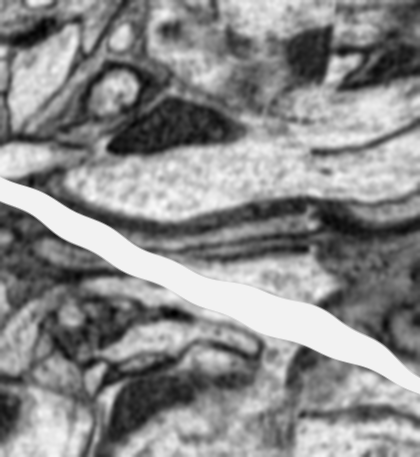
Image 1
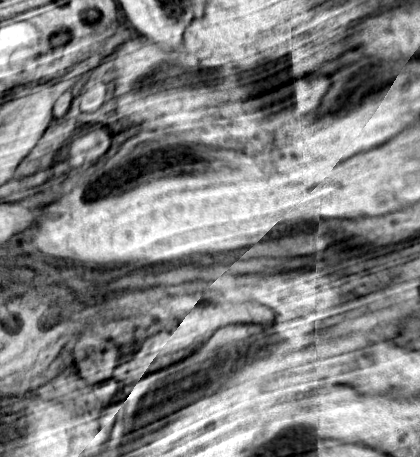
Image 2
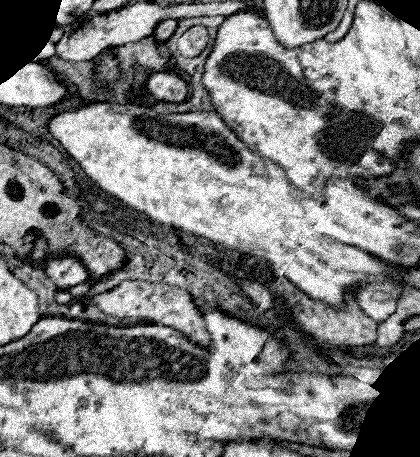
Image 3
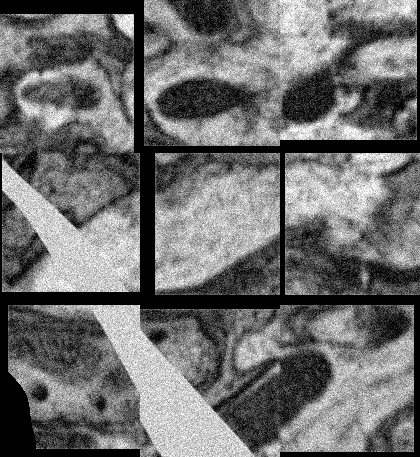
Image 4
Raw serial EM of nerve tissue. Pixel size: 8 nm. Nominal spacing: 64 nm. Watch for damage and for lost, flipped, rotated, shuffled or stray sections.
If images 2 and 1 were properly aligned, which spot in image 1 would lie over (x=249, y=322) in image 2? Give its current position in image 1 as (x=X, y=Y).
(x=231, y=348)

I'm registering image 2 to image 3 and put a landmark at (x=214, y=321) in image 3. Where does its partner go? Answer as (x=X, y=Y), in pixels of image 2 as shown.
(x=264, y=294)

